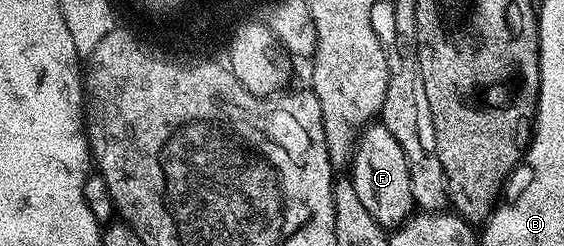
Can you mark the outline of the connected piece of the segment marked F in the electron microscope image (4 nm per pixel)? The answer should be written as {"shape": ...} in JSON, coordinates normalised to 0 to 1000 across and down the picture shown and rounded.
{"shape":[[[660,504],[638,545],[619,675],[619,720],[633,801],[647,825],[668,911],[681,927],[706,927],[730,882],[738,833],[725,752],[725,667],[718,618],[711,618],[711,585],[704,585],[704,553],[697,553],[690,520]]]}

